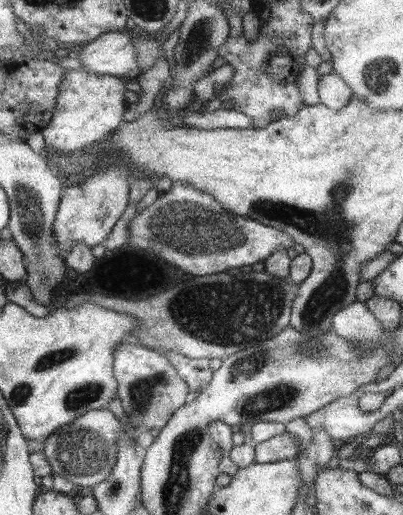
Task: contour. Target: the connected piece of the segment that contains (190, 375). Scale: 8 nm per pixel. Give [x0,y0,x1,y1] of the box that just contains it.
[162,351,214,395]

